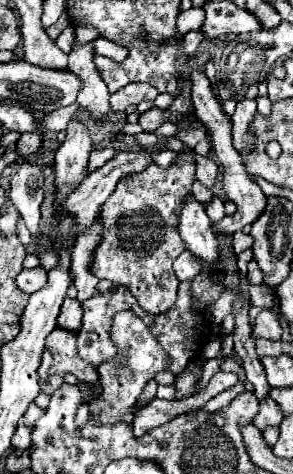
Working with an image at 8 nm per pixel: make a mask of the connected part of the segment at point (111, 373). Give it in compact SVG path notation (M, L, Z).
M118 312L110 332L112 332L114 344L118 346L118 354L126 354L126 362L122 362L122 364L104 362L98 366L102 396L100 396L100 400L90 402L90 412L94 416L98 416L98 420L102 424L116 422L116 420L132 420L130 408L136 404L140 392L144 390L144 384L148 380L152 380L156 372L166 370L166 366L168 366L168 358L164 356L164 352L160 352L156 338L148 332L146 324L140 318L136 318L136 314Z

